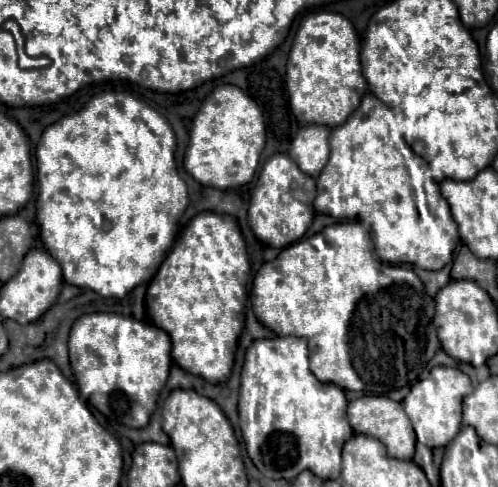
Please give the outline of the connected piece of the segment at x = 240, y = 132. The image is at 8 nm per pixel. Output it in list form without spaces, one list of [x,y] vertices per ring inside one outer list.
[[[220,85],[202,101],[192,121],[184,169],[206,187],[240,187],[254,179],[264,143],[266,127],[258,103],[236,85]]]

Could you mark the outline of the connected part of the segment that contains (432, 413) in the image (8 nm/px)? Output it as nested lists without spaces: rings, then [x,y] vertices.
[[[434,367],[424,381],[412,385],[408,397],[402,401],[408,419],[416,431],[418,443],[434,449],[446,447],[460,431],[462,421],[462,399],[472,393],[472,383],[466,373],[458,367]]]

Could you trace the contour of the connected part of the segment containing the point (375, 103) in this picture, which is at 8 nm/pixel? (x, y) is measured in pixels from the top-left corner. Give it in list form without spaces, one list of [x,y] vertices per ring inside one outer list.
[[[366,93],[362,97],[360,107],[352,113],[352,117],[344,125],[332,129],[330,161],[316,179],[318,195],[314,199],[314,209],[318,213],[326,213],[336,219],[356,219],[364,223],[372,231],[374,249],[382,261],[406,263],[428,271],[440,271],[446,263],[452,261],[458,229],[450,215],[446,199],[440,195],[441,181],[434,181],[432,177],[426,175],[430,173],[426,159],[414,153],[408,153],[406,159],[406,155],[398,151],[398,145],[394,145],[390,137],[390,125],[386,121],[386,111],[388,107],[382,101],[378,101],[378,97]]]

